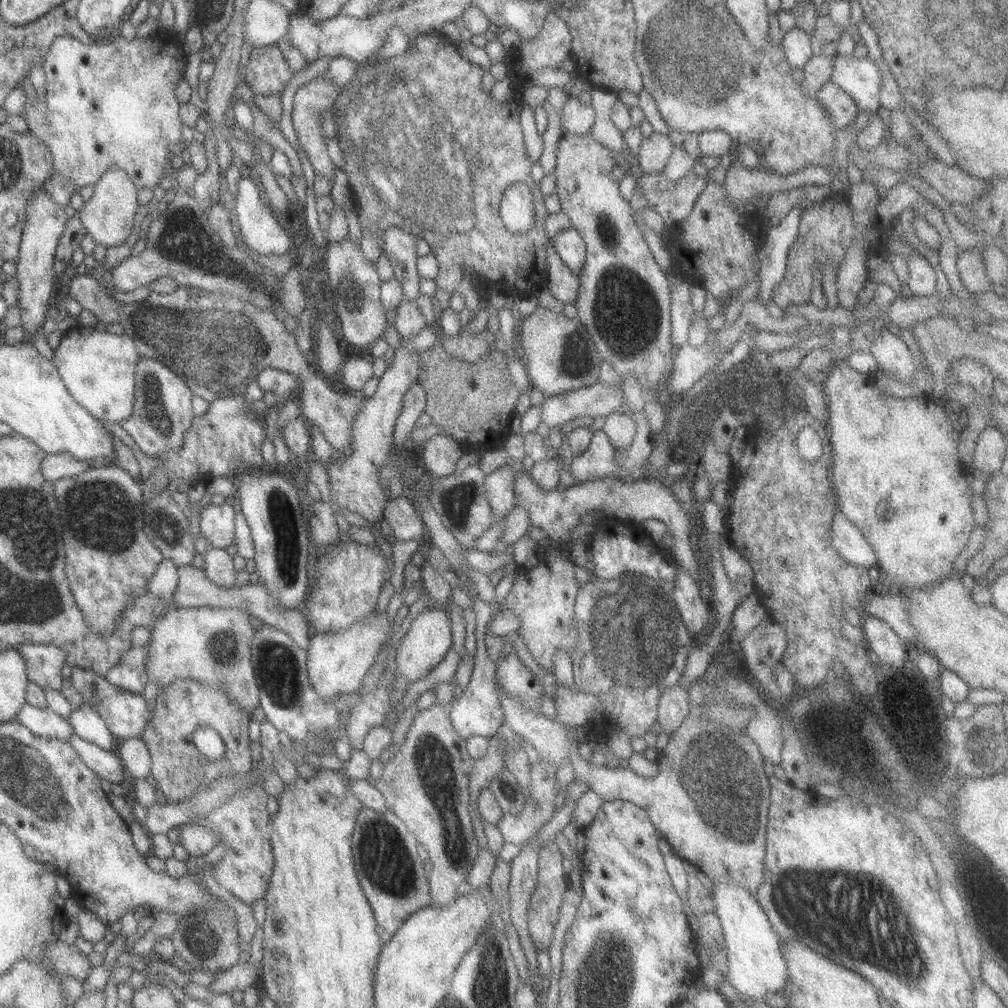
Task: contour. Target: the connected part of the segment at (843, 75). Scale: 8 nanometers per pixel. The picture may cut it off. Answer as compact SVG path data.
M835 54L831 64L830 81L856 104L859 111L876 112L881 71L867 56L857 59L851 55Z

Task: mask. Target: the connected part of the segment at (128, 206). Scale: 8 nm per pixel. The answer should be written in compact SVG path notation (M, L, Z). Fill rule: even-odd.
M117 167L108 168L93 184L89 200L85 200L75 215L81 226L96 245L119 246L131 234L133 216L138 208L138 188L129 180L127 173Z

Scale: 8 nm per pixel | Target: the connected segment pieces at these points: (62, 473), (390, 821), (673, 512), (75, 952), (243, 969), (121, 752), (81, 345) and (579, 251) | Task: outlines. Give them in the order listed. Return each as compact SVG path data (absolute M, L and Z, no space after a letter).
M67 453L45 455L39 466L39 471L47 482L54 483L95 467L91 461L79 461Z
M361 809L356 816L351 839L351 854L353 859L353 869L359 880L359 887L363 897L367 899L367 904L373 912L377 937L382 943L387 943L391 939L397 928L419 908L430 905L430 895L426 880L426 868L417 858L417 846L414 836L405 828L405 825L389 811L380 813L371 810Z
M515 472L513 480L513 492L515 507L523 508L529 517L529 527L539 528L546 534L546 540L551 544L567 544L569 533L585 520L585 515L591 510L601 512L608 518L616 518L621 521L639 524L641 521L651 519L658 520L667 528L671 536L670 559L677 568L689 573L694 581L699 584L696 569L697 563L691 551L689 536L692 534L689 521L693 520L686 513L686 509L671 494L667 486L667 479L652 478L638 479L635 481L622 481L617 478L599 478L599 480L585 481L573 484L571 487L561 484L553 490L541 490L527 472Z
M59 940L47 943L41 958L56 961L57 976L72 976L75 980L83 982L92 967L85 955L73 945L61 943Z
M246 961L237 962L228 969L216 973L214 981L205 986L211 994L227 993L236 990L242 991L249 985L258 982L260 963Z
M139 737L123 739L114 750L125 774L134 779L145 779L150 775L150 756Z
M77 324L63 333L51 361L75 404L99 422L119 424L131 415L134 370L139 357L133 339L124 333L111 335Z
M571 227L560 230L551 238L552 255L557 255L561 262L575 275L581 270L585 245L581 235Z

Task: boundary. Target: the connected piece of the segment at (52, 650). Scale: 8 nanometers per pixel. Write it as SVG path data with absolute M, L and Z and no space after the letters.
M21 643L15 648L22 656L28 682L45 690L59 691L65 651L55 645Z

